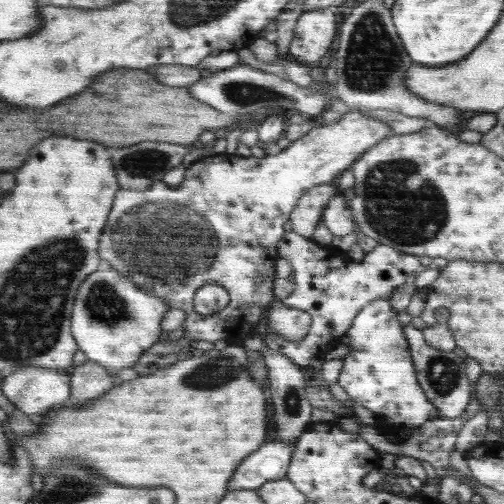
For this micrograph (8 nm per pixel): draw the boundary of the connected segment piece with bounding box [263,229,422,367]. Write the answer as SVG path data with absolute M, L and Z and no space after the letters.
M291 229L279 242L279 252L280 259L290 263L291 269L294 271L291 279L295 284L295 290L290 293L290 296L283 298L281 304L287 308L304 310L311 317L311 328L301 341L288 340L274 332L269 332L267 336L263 337L263 340L268 348L286 355L293 363L301 367L310 364L312 358L324 356L336 348L354 324L355 317L364 307L367 307L369 302L378 298L390 300L392 292L397 287L403 286L408 276L415 274L422 266L416 256L402 254L385 245L377 245L371 252L365 254L361 262L353 262L342 250L335 249L332 245L318 245L310 238L295 233Z

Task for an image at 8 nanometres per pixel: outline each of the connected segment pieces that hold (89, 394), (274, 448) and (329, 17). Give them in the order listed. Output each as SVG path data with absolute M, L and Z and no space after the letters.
M92 360L75 366L69 373L72 378L72 393L68 404L74 408L86 406L88 402L106 394L110 390L110 384L114 388L116 382L119 382L115 373L114 376L110 376L113 373L109 369Z
M282 439L268 441L256 454L247 456L248 460L240 464L232 479L228 480L227 491L257 490L269 480L284 478L288 472L294 446L294 441L288 443L284 443Z
M328 8L304 11L294 28L294 39L288 49L292 59L308 66L318 62L330 48L336 30L336 14Z

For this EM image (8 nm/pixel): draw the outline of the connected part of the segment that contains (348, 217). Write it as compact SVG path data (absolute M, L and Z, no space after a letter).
M336 194L326 204L320 222L326 224L326 228L336 238L348 236L348 234L352 234L354 230L357 230L357 226L354 224L352 210L349 208L349 202L344 200L340 194Z

